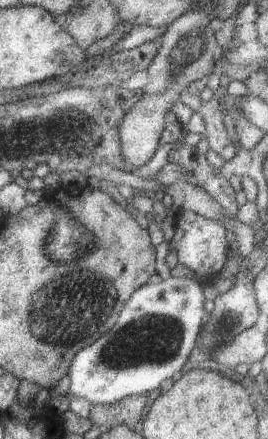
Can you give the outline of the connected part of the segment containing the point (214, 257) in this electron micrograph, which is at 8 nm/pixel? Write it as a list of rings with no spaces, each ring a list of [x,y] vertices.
[[[194,211],[179,212],[176,233],[170,242],[170,248],[178,252],[179,262],[194,270],[197,274],[210,277],[210,274],[218,274],[226,262],[228,262],[228,240],[226,240],[227,228],[218,221],[206,218]]]

